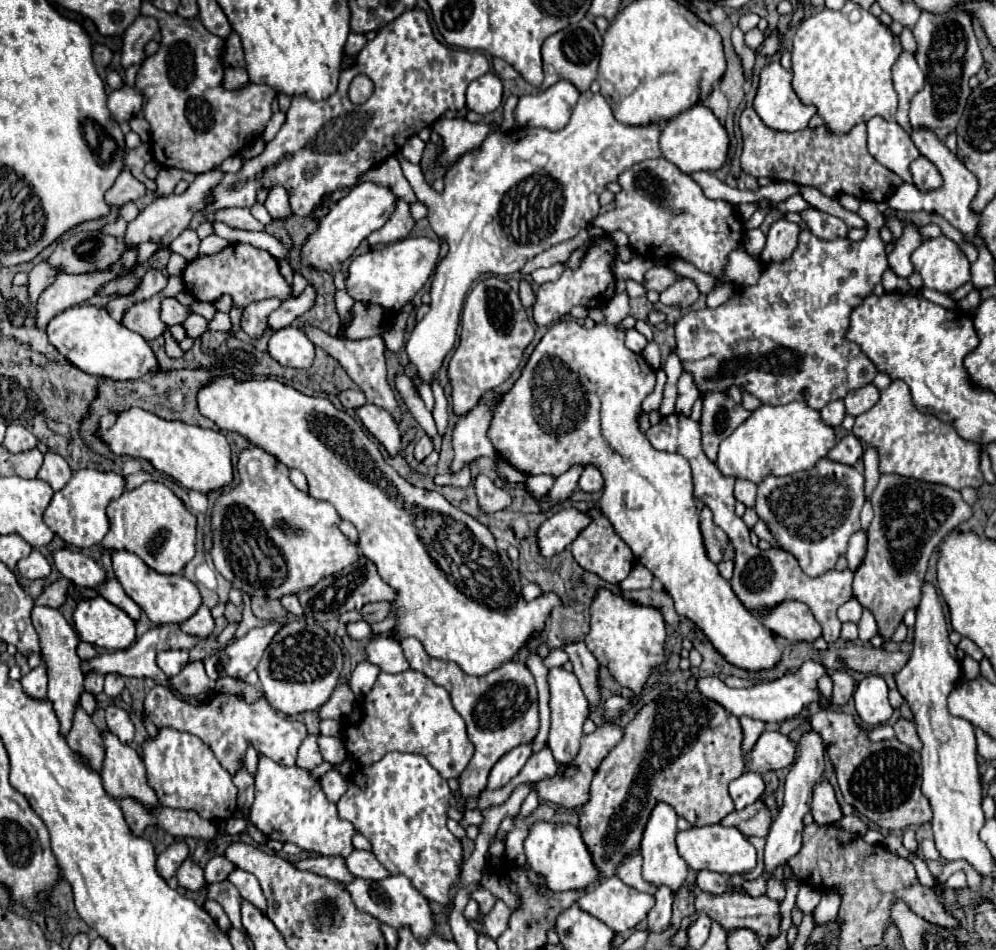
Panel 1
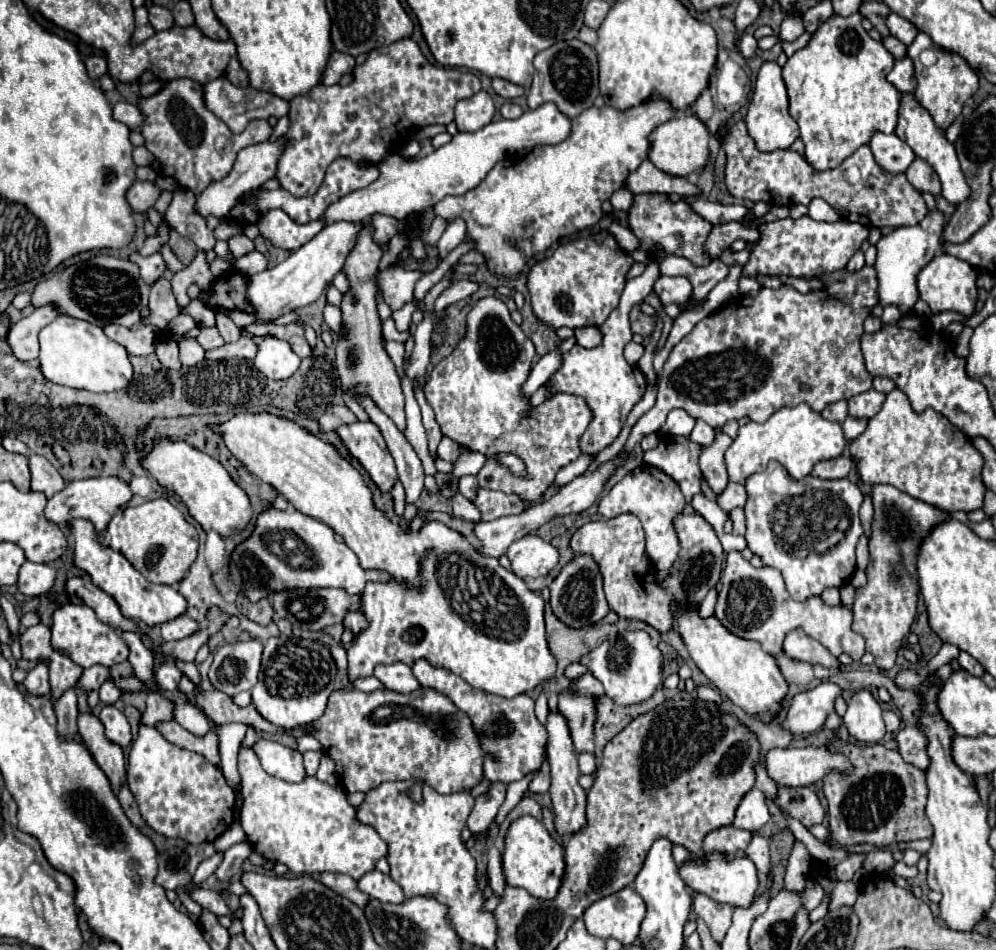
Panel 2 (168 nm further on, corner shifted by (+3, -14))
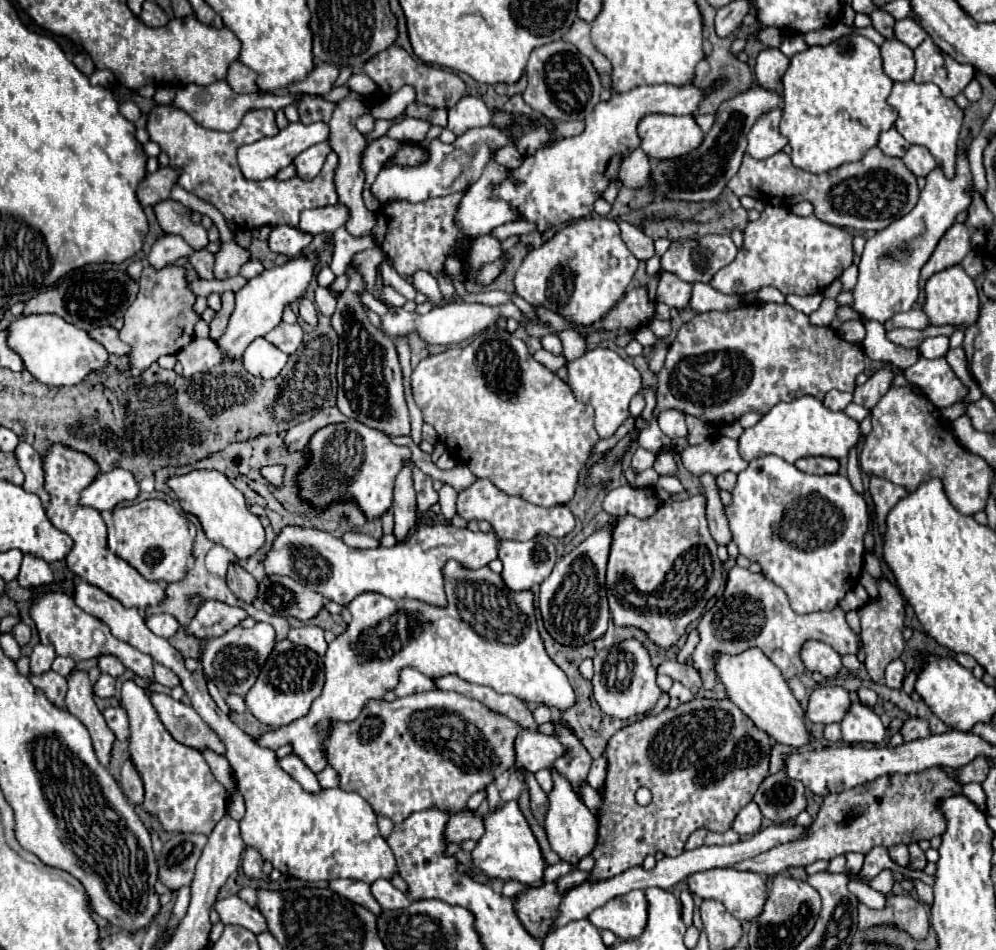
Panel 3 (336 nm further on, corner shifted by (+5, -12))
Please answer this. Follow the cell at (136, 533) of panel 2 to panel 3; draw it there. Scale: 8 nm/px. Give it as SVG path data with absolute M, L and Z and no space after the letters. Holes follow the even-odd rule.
M144 500L113 510L113 526L108 530L109 549L134 566L146 580L170 584L182 580L186 562L192 556L196 528L174 506L164 500Z

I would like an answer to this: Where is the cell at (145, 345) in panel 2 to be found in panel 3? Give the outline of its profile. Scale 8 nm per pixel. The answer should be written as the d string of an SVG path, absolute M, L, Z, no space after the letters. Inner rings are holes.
M112 326L96 328L96 330L92 330L92 332L90 332L90 336L92 336L94 340L98 340L100 344L104 344L104 348L106 348L110 354L118 354L118 356L122 356L122 354L132 352L132 348L130 348L126 342L122 342L122 340L120 340L118 330L116 330L116 328L112 328Z

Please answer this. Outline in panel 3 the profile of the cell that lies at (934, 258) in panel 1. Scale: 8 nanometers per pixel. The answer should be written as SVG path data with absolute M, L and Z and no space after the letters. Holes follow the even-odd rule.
M960 264L944 268L944 270L932 274L926 280L924 294L926 294L926 300L922 304L922 310L926 312L930 324L934 324L934 326L942 326L942 324L970 326L978 320L978 310L980 310L978 290L974 286L974 280L964 272L964 268Z

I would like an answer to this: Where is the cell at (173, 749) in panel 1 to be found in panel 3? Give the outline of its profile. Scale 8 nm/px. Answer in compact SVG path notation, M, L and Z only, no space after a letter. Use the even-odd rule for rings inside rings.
M132 680L122 684L120 704L130 718L130 760L146 790L142 808L152 814L166 832L198 832L210 836L214 826L226 814L226 790L212 776L204 756L170 736L144 690Z

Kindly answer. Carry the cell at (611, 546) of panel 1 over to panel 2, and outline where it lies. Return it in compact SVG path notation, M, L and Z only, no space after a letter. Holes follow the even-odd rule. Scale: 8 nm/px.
M698 512L678 514L672 524L676 526L676 536L680 538L680 554L664 580L658 580L658 570L646 554L644 530L634 514L588 522L574 532L570 542L574 554L590 554L600 566L610 610L626 620L642 620L660 634L674 628L672 604L680 604L684 608L698 608L702 604L708 590L718 584L724 562L724 550L714 528Z

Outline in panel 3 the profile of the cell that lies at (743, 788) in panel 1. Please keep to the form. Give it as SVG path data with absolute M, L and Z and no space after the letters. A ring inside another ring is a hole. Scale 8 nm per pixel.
M750 802L738 812L738 816L732 824L732 830L738 832L740 836L744 836L744 834L752 836L754 832L760 830L760 824L762 824L762 812L760 812L756 802Z

